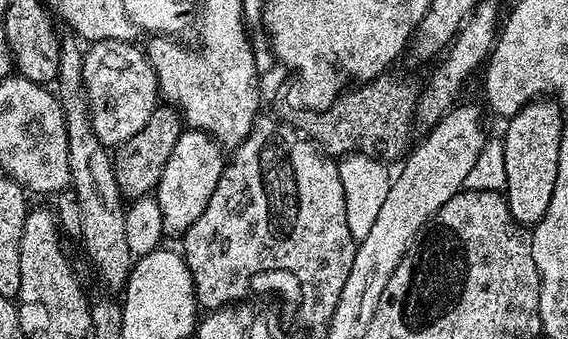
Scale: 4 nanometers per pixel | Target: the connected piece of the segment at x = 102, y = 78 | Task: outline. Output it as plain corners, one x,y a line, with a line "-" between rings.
99,39
89,44
82,58
84,96
91,112
93,131
107,147
135,136
158,106
158,82
145,52
123,39

